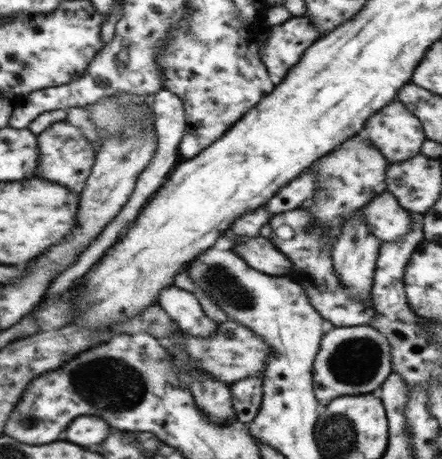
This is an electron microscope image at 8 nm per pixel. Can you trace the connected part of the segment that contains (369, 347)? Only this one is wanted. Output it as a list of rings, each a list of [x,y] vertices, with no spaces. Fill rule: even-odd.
[[[371,325],[333,327],[323,335],[313,366],[313,390],[318,402],[328,405],[339,396],[371,393],[393,373],[391,345]]]

